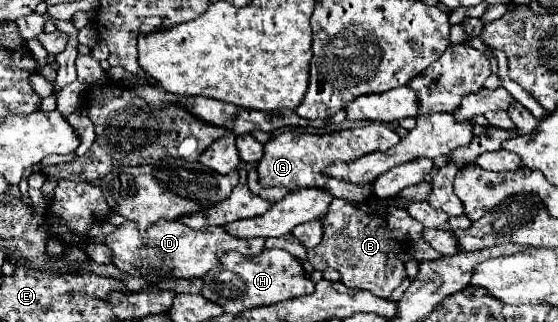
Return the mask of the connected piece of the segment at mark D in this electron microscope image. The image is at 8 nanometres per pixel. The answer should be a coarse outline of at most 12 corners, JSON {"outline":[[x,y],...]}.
{"outline":[[122,224],[112,262],[150,284],[202,278],[218,252],[256,258],[266,238],[222,226]]}

